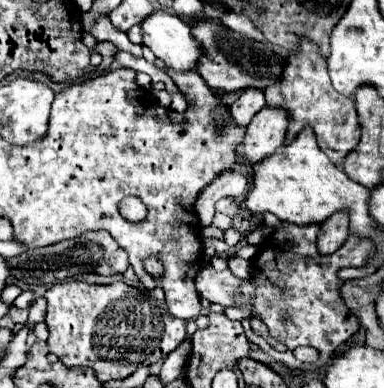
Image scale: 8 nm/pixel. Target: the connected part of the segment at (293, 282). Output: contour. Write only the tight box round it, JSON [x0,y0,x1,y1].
[195,222,365,372]

